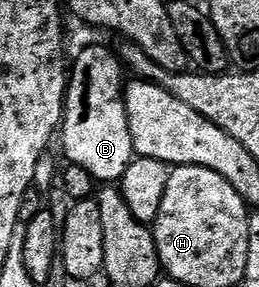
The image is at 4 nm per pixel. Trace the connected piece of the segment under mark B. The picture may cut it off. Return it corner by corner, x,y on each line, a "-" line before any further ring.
90,45
78,58
73,58
72,68
68,73
66,87
66,103
60,126
60,141
62,137
62,149
66,152
66,161
72,165
84,167
93,175
98,183
118,183
128,171
131,161
136,154
132,135
128,131
128,115
126,114
126,98
124,96
124,66
119,54
102,45

